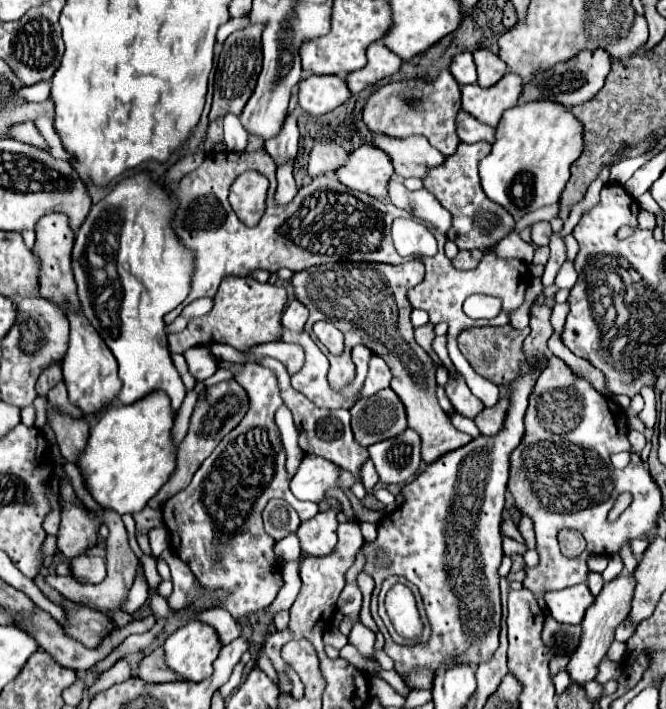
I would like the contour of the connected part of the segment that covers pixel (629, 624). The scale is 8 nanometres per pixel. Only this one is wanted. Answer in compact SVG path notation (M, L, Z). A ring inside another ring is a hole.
M626 618L619 627L617 627L617 632L615 633L615 639L622 643L626 643L628 639L634 634L637 624Z

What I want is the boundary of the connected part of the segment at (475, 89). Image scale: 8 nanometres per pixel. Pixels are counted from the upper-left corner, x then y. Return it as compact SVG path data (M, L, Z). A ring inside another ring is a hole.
M506 73L504 79L490 89L482 89L480 85L464 85L462 87L462 111L470 113L478 121L496 127L502 113L518 103L522 95L522 79L518 75Z

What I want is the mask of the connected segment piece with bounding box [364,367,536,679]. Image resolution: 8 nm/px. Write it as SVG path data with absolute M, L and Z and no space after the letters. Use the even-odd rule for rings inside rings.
M522 367L522 373L512 383L512 395L510 395L510 409L504 421L504 431L494 437L480 437L474 439L474 443L468 443L468 447L462 447L460 451L452 451L452 455L444 455L440 463L432 463L426 467L424 473L420 473L412 483L404 485L402 493L406 501L396 509L396 513L386 515L378 523L378 539L374 541L374 547L366 547L366 565L364 571L374 577L376 589L372 595L372 617L380 627L380 633L386 639L386 655L394 661L394 671L404 679L410 671L416 669L430 669L432 673L438 671L438 667L446 659L454 659L456 663L468 663L468 665L480 665L488 661L494 651L498 649L498 633L500 633L500 591L498 591L498 567L502 559L502 539L500 539L500 523L502 523L502 511L504 511L504 493L506 493L506 481L508 481L508 469L510 469L510 453L518 447L522 435L524 435L524 413L528 407L528 395L534 387L534 379L528 379L524 375L528 367ZM378 549L384 549L388 553L390 565L384 569L376 567L378 561ZM400 575L406 577L410 583L414 583L424 599L426 613L430 617L432 625L432 637L428 643L415 645L399 645L390 639L388 630L384 627L376 605L378 605L378 593L380 585L386 577Z

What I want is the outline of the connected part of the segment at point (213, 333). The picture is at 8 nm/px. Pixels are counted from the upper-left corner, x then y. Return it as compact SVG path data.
M228 275L222 279L220 289L214 297L214 307L204 317L188 321L188 327L182 333L168 335L168 349L170 353L184 353L190 347L198 345L212 345L212 343L226 343L240 351L250 347L280 341L282 339L282 311L286 307L286 289L276 287L270 283L258 283L252 277L234 277Z

